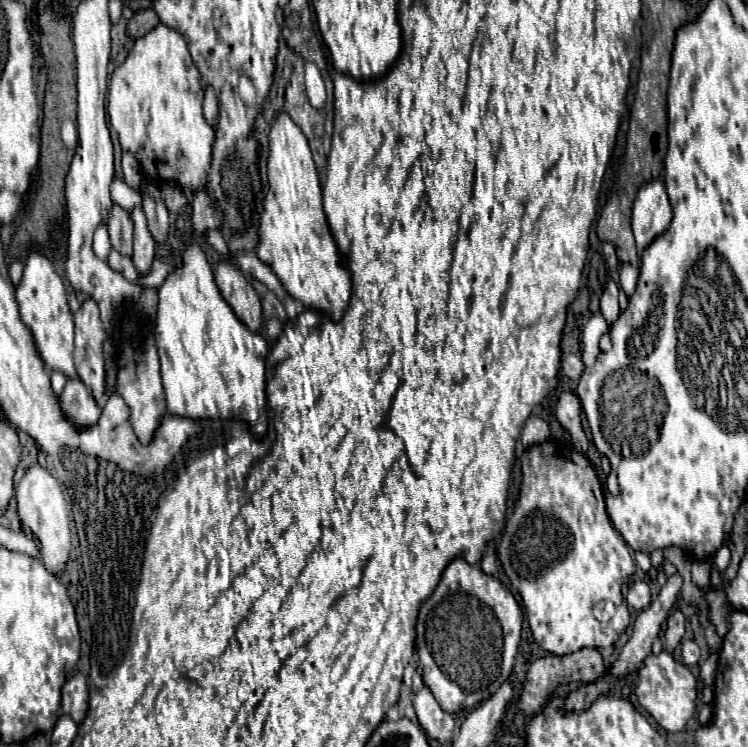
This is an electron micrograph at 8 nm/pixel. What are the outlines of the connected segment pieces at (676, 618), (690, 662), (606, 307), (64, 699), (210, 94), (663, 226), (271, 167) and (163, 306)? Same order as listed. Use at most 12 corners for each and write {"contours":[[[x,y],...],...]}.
{"contours":[[[679,610],[669,616],[665,650],[675,652],[685,634],[685,616]],[[683,642],[681,654],[687,666],[695,666],[701,658],[697,642]],[[609,282],[601,296],[601,314],[613,324],[619,318],[617,284]],[[83,674],[71,676],[61,692],[63,714],[81,724],[89,712]],[[209,86],[205,92],[205,120],[217,128],[219,104]],[[661,180],[643,184],[631,228],[639,254],[671,224]],[[271,124],[253,254],[339,320],[351,298],[307,138]],[[201,246],[159,288],[167,410],[267,432],[267,342]]]}

